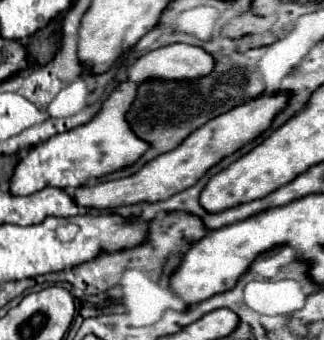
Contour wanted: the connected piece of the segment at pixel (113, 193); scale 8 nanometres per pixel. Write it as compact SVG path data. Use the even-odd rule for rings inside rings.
M268 94L268 96L262 96L262 100L250 100L250 104L242 104L242 108L234 108L234 112L226 112L206 122L202 128L194 130L178 148L156 156L154 160L146 162L138 172L126 178L98 182L94 186L80 186L74 192L72 200L82 208L96 208L96 210L166 200L194 186L210 166L218 164L222 158L236 152L238 148L242 148L244 144L260 136L264 130L268 130L272 124L272 118L278 114L278 108L282 108L282 104L286 104L286 96L282 94Z

